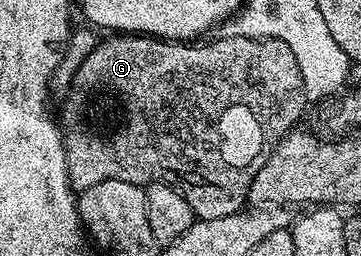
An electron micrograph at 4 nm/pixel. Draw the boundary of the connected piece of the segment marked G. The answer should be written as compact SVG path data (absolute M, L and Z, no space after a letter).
M114 33L110 39L98 41L91 52L84 57L83 64L75 73L69 94L61 104L60 126L66 140L66 168L70 185L75 192L87 191L92 185L100 181L115 179L145 185L148 183L167 183L175 187L192 205L198 219L215 219L228 217L243 210L247 206L250 186L260 173L264 161L268 161L270 154L282 138L299 126L298 118L302 110L308 106L304 81L301 77L300 66L296 63L295 54L288 49L283 41L274 39L249 39L244 36L216 37L211 43L199 42L197 45L187 45L182 41L167 41L156 39L149 35L137 33Z

